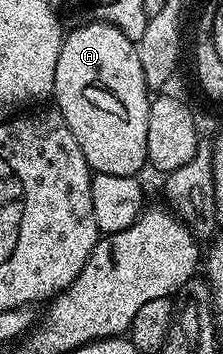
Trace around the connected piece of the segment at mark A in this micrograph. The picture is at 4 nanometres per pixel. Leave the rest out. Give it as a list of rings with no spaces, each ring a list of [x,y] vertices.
[[[88,21],[77,27],[62,38],[53,104],[64,115],[95,174],[133,177],[148,165],[148,111],[152,100],[135,38],[103,21]]]

